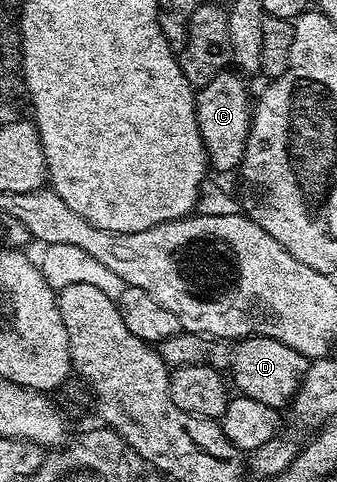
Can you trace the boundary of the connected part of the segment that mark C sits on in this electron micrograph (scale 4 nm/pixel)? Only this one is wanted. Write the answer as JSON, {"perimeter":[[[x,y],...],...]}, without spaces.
{"perimeter":[[[223,71],[212,83],[197,90],[196,123],[200,127],[200,139],[206,148],[206,159],[211,170],[230,173],[239,168],[246,154],[246,144],[252,120],[252,93],[246,90],[247,78],[237,71]]]}

